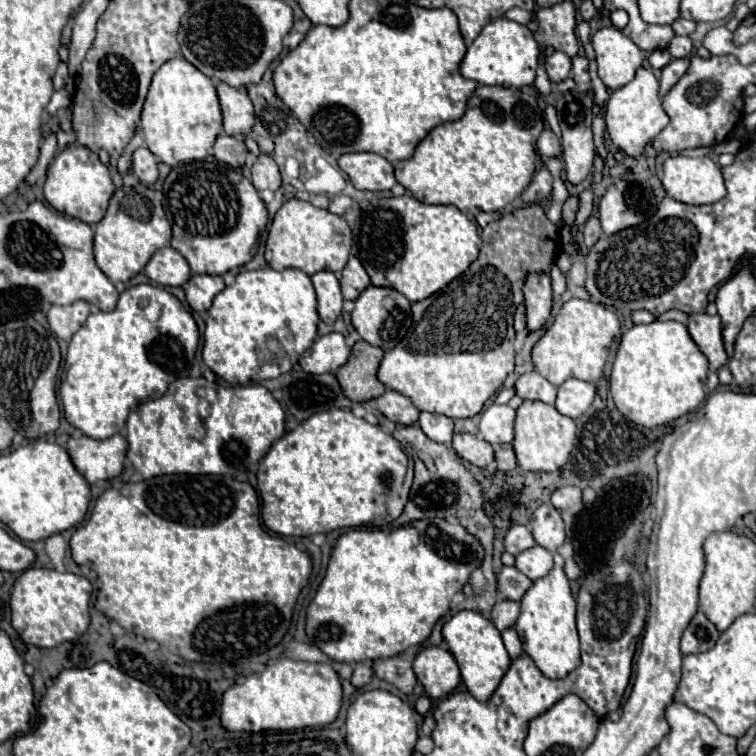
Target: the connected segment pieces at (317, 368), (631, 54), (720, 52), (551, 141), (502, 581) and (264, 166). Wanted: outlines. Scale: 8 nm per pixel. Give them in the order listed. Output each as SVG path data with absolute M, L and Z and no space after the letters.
M332 332L318 336L314 344L300 356L300 366L306 372L326 374L336 372L350 358L350 348L342 334Z
M602 28L592 36L598 74L610 90L626 86L644 62L644 52L618 28Z
M724 26L708 32L708 36L704 38L704 48L708 48L708 52L714 56L726 56L736 52L736 46L732 44L732 32Z
M546 128L546 130L540 134L536 146L538 146L538 152L540 152L542 158L554 158L554 156L560 156L560 154L562 154L560 138L558 138L550 128Z
M504 566L502 572L498 574L498 588L510 600L520 602L520 598L526 594L530 586L532 586L532 580L520 570L516 570L514 566Z
M262 154L258 156L256 164L252 166L252 184L256 190L278 190L282 186L282 176L280 176L280 170L278 170L278 164Z

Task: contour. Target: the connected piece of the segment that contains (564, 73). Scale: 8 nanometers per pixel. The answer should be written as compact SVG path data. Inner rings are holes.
M554 52L546 60L546 72L548 72L548 76L550 76L552 82L566 80L570 76L570 70L572 70L572 60L564 52Z

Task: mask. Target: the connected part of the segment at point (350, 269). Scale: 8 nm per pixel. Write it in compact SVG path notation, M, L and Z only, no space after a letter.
M350 256L348 264L342 272L340 284L342 284L342 294L346 300L356 300L360 296L360 292L370 286L370 276L366 274L366 270L358 258Z

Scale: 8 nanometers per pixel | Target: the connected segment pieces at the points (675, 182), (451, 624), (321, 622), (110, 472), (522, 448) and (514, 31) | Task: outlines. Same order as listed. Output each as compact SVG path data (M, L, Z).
M670 156L664 162L662 186L684 204L712 204L726 196L722 168L708 156Z
M462 610L452 620L448 620L444 624L442 634L444 634L444 640L448 644L448 650L454 654L454 658L460 666L460 674L462 674L462 680L464 680L468 692L476 700L486 702L494 694L494 690L498 688L502 676L508 672L508 668L512 664L512 660L510 660L510 656L504 648L500 632L480 612Z
M426 518L422 520L422 526L406 524L390 532L378 528L348 530L338 538L326 576L308 606L306 634L332 660L348 664L370 662L404 652L430 636L434 624L448 612L452 596L464 588L470 574L480 568L482 560L484 548L480 540L458 522L444 518Z
M116 434L106 440L94 440L90 436L70 438L66 450L74 460L74 466L92 484L96 480L112 480L124 472L124 460L128 440Z
M524 400L524 404L516 410L516 426L514 426L514 452L518 466L522 470L532 472L556 472L560 470L576 444L576 424L572 418L562 416L554 406L538 402L538 400Z
M498 18L488 22L480 32L480 36L468 46L460 72L464 78L470 78L478 84L522 88L522 86L530 86L536 78L538 54L540 54L540 46L534 40L534 34L528 30L528 26L512 22L508 18Z

